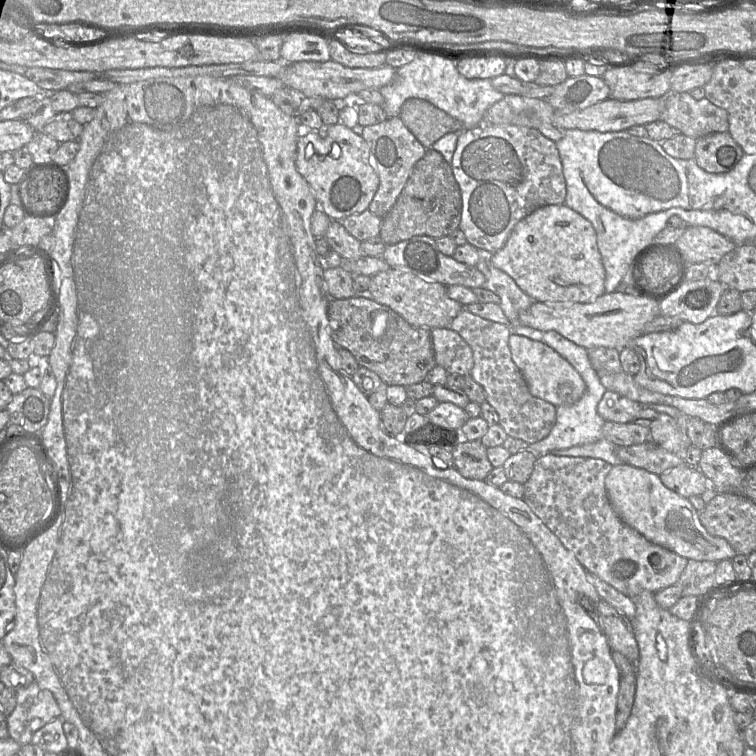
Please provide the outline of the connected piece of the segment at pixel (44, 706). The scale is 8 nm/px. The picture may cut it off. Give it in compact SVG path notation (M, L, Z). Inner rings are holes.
M36 682L16 691L16 706L7 717L9 736L20 745L31 742L34 732L61 717L61 710L53 696Z

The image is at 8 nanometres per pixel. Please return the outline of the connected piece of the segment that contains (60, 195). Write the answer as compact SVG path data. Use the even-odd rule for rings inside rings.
M37 167L29 172L20 186L23 207L41 216L50 216L63 208L69 193L66 168Z

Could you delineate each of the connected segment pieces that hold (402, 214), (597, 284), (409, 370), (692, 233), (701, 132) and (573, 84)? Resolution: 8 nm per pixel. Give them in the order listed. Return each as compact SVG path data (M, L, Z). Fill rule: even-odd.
M429 148L413 167L406 185L394 206L382 218L380 237L387 245L415 236L438 239L450 236L459 228L462 215L462 194L452 166L443 155Z
M565 204L538 208L520 220L491 261L534 301L589 303L605 293L606 271L596 231L588 219Z
M351 297L333 299L328 307L332 338L338 348L347 349L358 364L376 373L387 386L410 386L426 380L428 372L436 365L430 330L411 326L401 316L373 299Z
M688 226L677 242L670 246L682 256L687 268L695 263L717 266L736 247L735 242L705 226Z
M670 91L665 96L658 98L663 98L664 100L664 112L660 117L660 120L680 130L683 135L692 137L697 140L713 133L729 131L729 117L727 111L714 105L706 97L701 100L696 100L691 96L690 92Z
M599 76L568 77L545 100L560 113L585 109L609 98L609 87Z

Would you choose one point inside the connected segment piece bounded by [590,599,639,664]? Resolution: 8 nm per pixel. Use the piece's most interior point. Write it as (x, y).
(618, 629)

